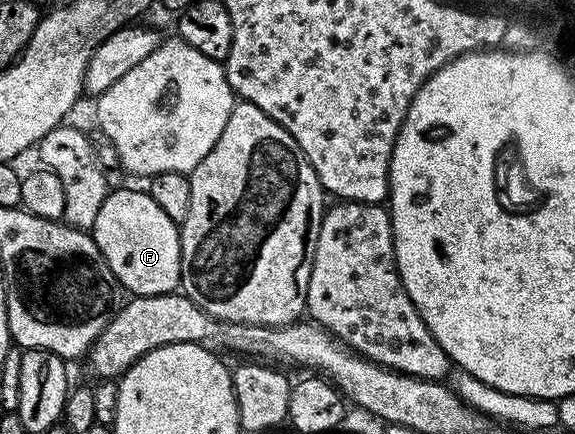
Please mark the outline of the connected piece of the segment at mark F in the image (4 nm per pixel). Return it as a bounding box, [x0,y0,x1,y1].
[89,187,181,297]

